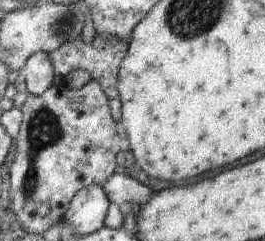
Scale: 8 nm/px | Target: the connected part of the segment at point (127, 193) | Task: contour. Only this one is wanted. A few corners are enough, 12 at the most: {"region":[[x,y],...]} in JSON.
{"region":[[114,173],[101,185],[109,201],[143,205],[148,186]]}

